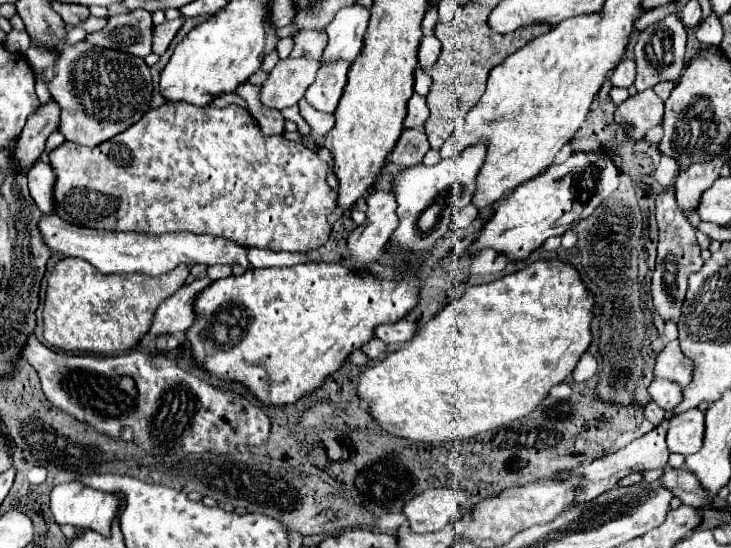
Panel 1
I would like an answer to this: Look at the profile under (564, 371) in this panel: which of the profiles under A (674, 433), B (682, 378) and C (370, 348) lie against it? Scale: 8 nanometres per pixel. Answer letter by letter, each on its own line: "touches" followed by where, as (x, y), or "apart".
A: apart
B: apart
C: touches (382, 357)

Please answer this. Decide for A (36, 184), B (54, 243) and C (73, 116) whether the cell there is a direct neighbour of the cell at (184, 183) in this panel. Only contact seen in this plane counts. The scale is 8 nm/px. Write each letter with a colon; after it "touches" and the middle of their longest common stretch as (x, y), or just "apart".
A: touches (52, 185)
B: touches (149, 234)
C: touches (108, 139)

